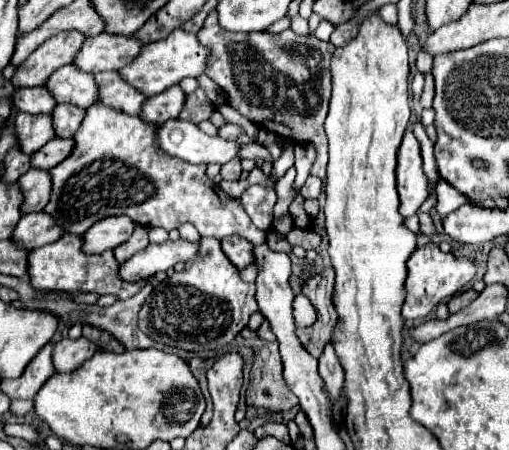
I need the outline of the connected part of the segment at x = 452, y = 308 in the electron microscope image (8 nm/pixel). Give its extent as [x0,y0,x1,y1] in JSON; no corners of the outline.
[447,291,475,313]

